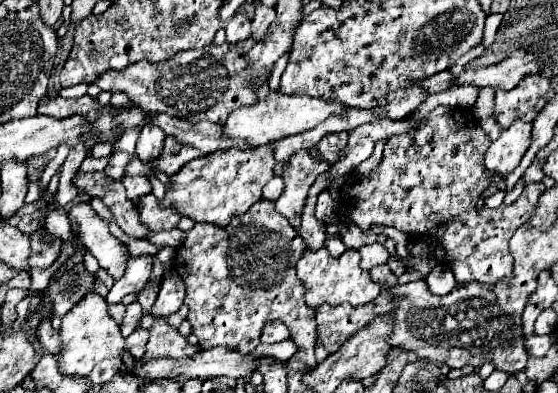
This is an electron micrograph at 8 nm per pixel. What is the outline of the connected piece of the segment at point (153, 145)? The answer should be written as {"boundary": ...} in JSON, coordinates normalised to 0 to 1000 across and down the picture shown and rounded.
{"boundary":[[[274,313],[260,318],[249,344],[242,394],[249,399],[249,410],[256,420],[271,420],[274,410],[285,405],[285,394],[292,384],[292,359],[296,359],[296,333],[289,323],[281,323]]]}

